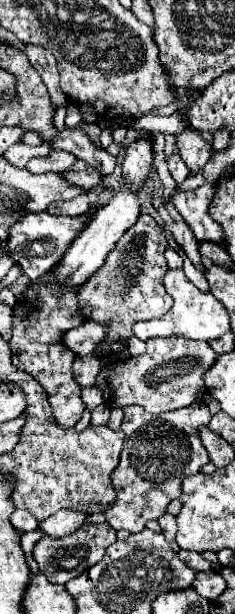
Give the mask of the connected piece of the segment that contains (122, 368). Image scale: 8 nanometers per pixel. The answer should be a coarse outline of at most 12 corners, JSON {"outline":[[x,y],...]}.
{"outline":[[146,341],[140,357],[102,367],[110,407],[158,415],[206,393],[206,341]]}

